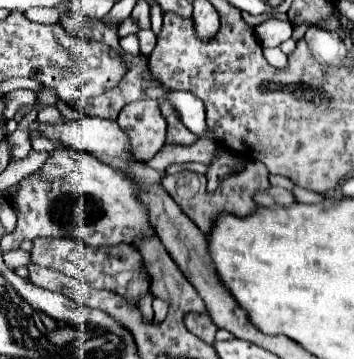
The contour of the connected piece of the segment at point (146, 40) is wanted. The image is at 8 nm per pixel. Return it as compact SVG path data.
M140 30L138 32L138 40L140 40L140 52L144 56L148 56L156 46L156 36L154 36L152 30Z

